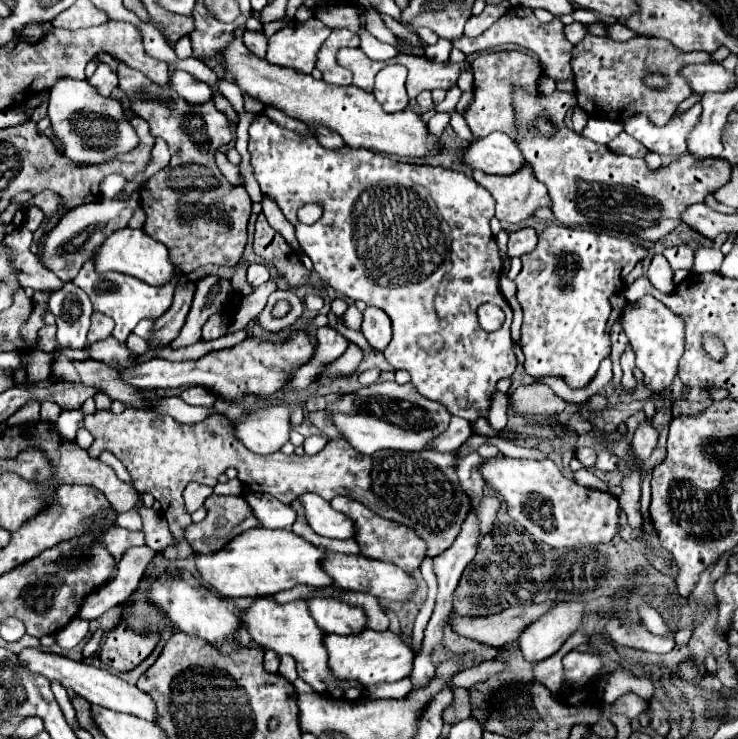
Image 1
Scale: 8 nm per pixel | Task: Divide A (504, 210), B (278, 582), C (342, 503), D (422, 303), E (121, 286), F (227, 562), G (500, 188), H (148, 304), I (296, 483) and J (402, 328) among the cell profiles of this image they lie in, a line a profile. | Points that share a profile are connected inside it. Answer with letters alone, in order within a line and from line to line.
A G
B F
C
D J
E H
I

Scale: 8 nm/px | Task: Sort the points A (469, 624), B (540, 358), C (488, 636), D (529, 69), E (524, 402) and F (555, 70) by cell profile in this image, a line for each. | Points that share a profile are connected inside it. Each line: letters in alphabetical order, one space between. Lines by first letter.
A C
B
D
E
F

